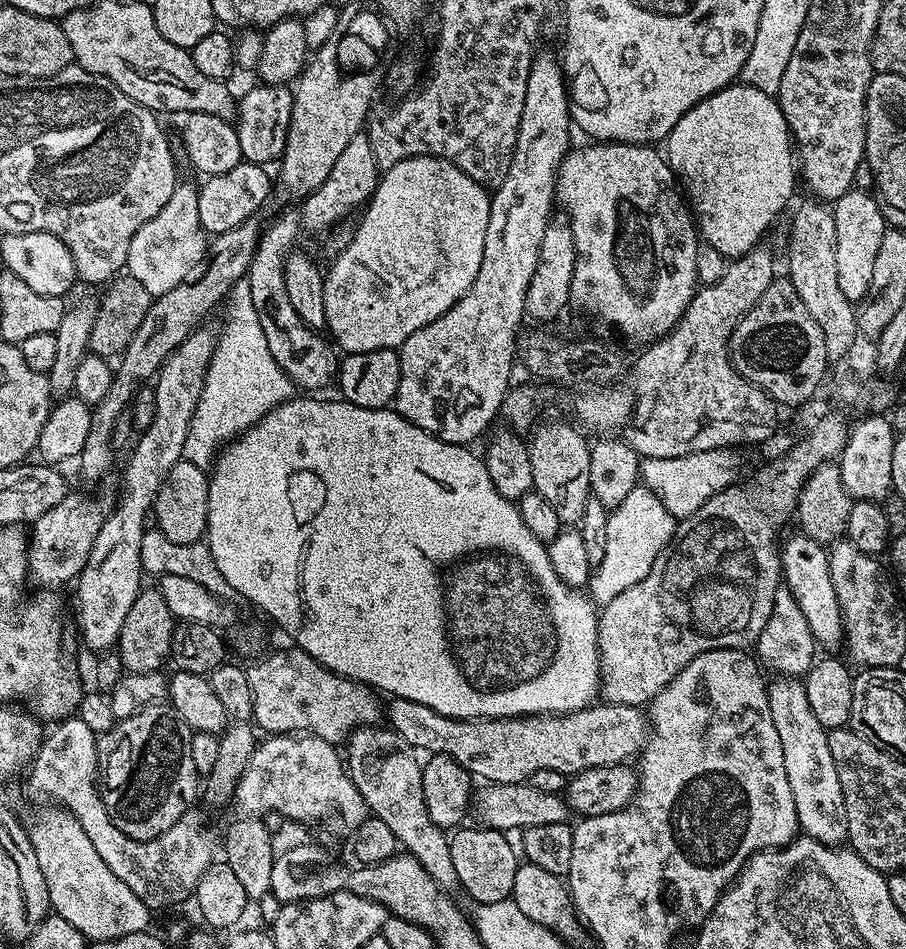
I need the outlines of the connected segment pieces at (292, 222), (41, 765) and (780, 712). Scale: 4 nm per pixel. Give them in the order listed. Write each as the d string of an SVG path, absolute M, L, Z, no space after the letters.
M295 211L284 212L281 216L273 218L269 224L263 225L260 241L254 250L254 258L248 267L246 277L250 286L250 299L254 302L254 311L258 313L258 323L262 326L262 334L266 334L266 346L270 346L270 354L274 354L274 362L285 372L297 389L305 388L305 393L316 394L319 388L324 388L328 383L335 381L338 376L338 352L335 347L323 335L308 328L290 306L290 297L286 295L286 278L284 277L284 263L288 253L293 251L296 235L301 235L302 225L300 217Z
M81 718L59 721L53 732L45 735L44 743L36 751L36 759L30 765L32 777L28 784L36 792L49 792L53 801L72 812L74 818L86 830L86 838L94 842L94 850L102 862L142 898L149 910L168 908L191 897L198 886L198 878L214 863L212 844L204 829L204 820L196 810L185 812L184 817L168 832L158 834L153 840L135 840L114 826L110 814L100 797L98 769L96 766L97 733Z
M781 676L773 681L768 684L770 718L774 718L774 730L778 730L782 742L782 762L786 762L786 778L790 778L800 832L823 844L843 845L848 839L846 802L838 782L838 766L834 766L834 754L830 754L829 729L818 722L799 679Z

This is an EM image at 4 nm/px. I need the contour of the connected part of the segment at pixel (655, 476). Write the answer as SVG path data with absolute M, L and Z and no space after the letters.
M732 448L686 454L682 458L650 458L640 466L642 484L657 495L658 501L675 518L695 517L696 511L714 493L723 492L736 476L736 456Z

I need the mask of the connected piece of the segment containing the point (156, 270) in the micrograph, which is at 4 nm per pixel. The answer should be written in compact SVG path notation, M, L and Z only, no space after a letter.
M177 183L170 199L149 222L138 228L138 233L130 240L125 269L127 273L142 282L147 292L161 296L182 282L194 266L204 260L207 252L208 234L198 217L197 187Z

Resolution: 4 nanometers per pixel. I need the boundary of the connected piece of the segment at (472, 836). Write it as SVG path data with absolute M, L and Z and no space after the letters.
M460 826L451 833L448 845L450 846L450 858L454 862L454 870L458 874L458 882L463 895L469 896L469 901L475 903L499 902L511 897L514 890L514 874L518 867L518 852L512 849L512 844L508 841L509 837L496 828L464 828Z

